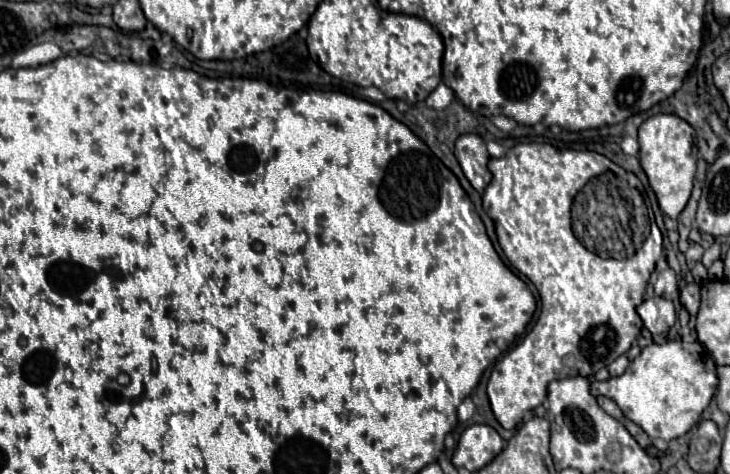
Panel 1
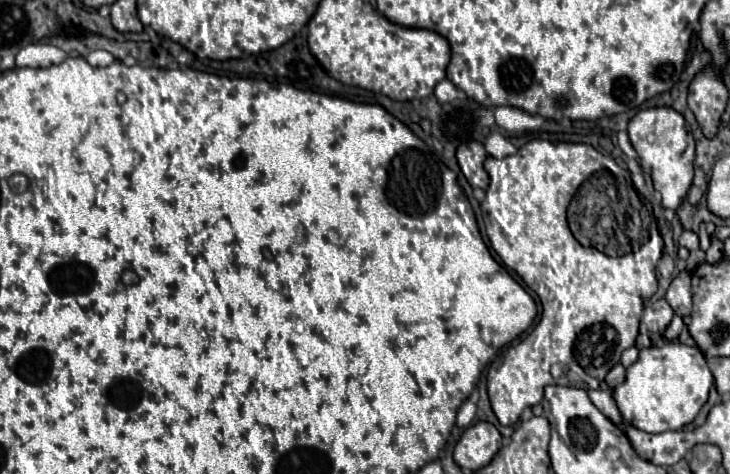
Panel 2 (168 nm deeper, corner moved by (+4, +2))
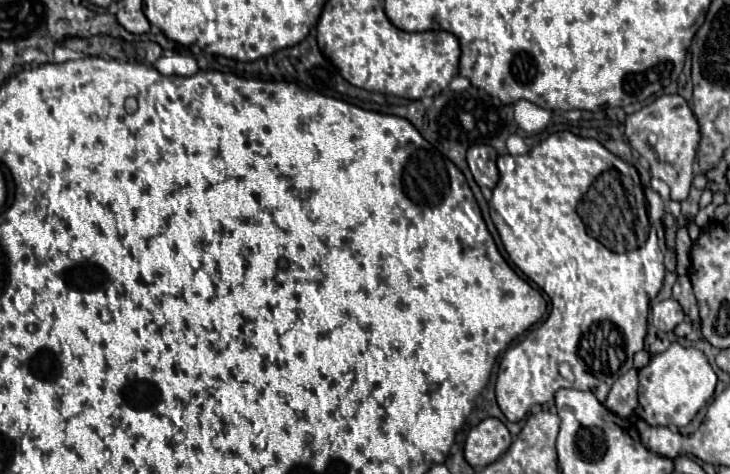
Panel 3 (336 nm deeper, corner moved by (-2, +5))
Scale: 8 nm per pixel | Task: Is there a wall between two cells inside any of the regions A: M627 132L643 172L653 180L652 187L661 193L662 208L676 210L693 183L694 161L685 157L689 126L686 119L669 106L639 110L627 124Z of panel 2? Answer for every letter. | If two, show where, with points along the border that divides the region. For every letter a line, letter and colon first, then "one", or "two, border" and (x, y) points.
A: one

